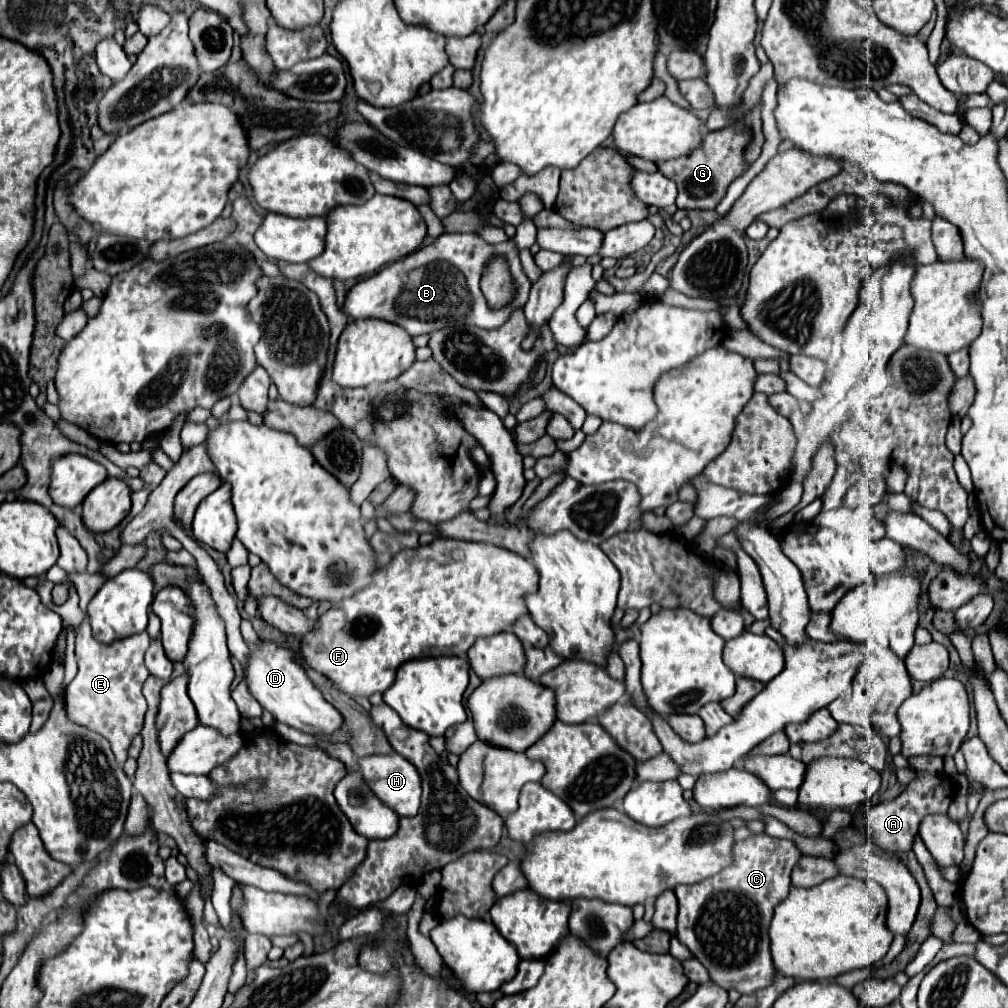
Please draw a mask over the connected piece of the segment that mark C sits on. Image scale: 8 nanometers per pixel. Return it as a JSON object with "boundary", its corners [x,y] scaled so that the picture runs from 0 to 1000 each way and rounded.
{"boundary":[[[752,827],[730,835],[728,857],[724,861],[692,877],[669,881],[673,891],[671,929],[700,958],[704,972],[712,978],[732,982],[734,986],[748,986],[770,970],[762,919],[770,897],[782,887],[784,865],[794,849],[786,833]]]}

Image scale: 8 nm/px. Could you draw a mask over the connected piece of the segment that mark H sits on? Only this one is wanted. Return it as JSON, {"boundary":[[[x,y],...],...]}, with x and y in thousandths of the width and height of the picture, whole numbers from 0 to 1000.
{"boundary":[[[393,746],[383,748],[383,750],[363,750],[363,752],[357,752],[357,766],[361,770],[361,776],[371,784],[377,796],[387,800],[395,810],[415,808],[417,788],[419,788],[417,768],[403,752],[399,752]]]}

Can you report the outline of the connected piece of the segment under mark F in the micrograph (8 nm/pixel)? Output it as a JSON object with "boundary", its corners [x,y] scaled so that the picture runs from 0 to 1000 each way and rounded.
{"boundary":[[[433,534],[425,542],[395,548],[383,563],[369,571],[369,577],[361,585],[319,609],[313,615],[313,623],[298,637],[298,647],[312,665],[327,673],[345,690],[383,687],[391,679],[393,665],[399,657],[429,651],[462,653],[472,633],[506,625],[524,607],[520,591],[530,585],[534,585],[534,565],[516,550],[484,538]]]}

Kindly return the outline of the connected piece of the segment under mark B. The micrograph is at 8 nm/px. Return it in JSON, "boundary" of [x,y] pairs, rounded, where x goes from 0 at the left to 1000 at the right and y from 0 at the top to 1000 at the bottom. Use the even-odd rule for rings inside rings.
{"boundary":[[[444,230],[433,236],[429,242],[415,246],[411,252],[381,264],[371,274],[357,278],[345,290],[341,300],[341,310],[349,313],[351,317],[377,315],[377,317],[391,319],[403,325],[409,333],[427,331],[438,323],[446,323],[446,308],[448,308],[448,323],[450,319],[462,319],[466,323],[476,323],[476,325],[494,325],[498,323],[498,319],[502,319],[502,315],[506,315],[510,308],[522,302],[526,284],[528,280],[522,276],[518,268],[510,238],[484,242],[484,240],[478,240],[474,232],[468,232],[468,230],[458,230],[458,232]],[[492,252],[502,254],[508,276],[514,282],[514,292],[510,300],[506,300],[504,304],[496,308],[488,308],[476,288],[478,266]]]}

